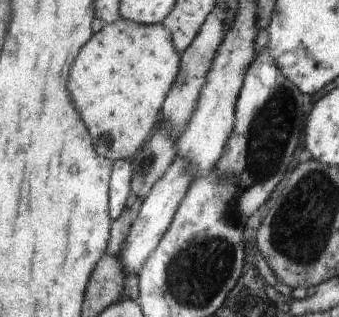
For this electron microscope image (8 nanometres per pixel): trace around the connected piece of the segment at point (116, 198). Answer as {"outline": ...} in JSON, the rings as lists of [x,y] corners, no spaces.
{"outline":[[[130,160],[114,161],[113,171],[108,183],[109,215],[113,221],[123,213],[131,187],[133,165]]]}

